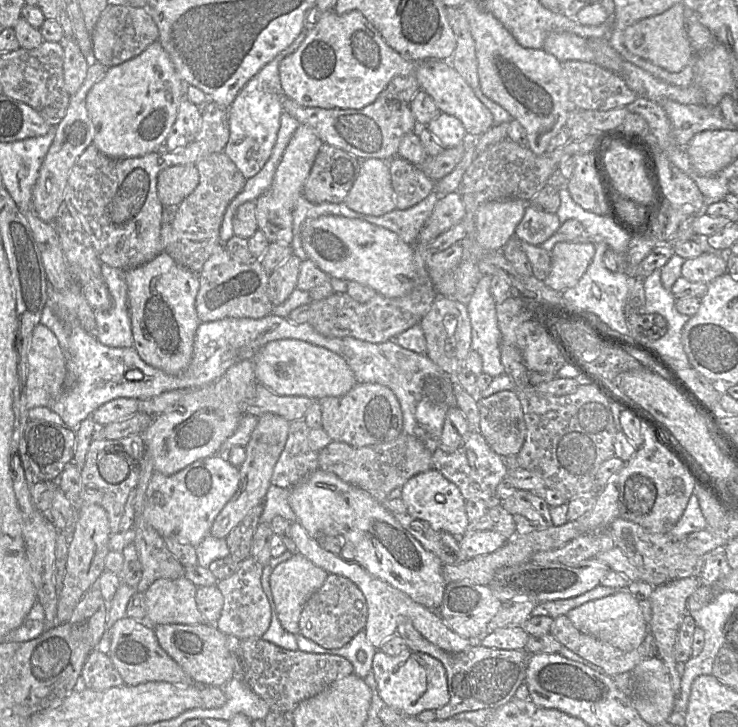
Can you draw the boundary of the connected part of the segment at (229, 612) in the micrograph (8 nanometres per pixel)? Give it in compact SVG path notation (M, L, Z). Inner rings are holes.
M252 556L242 561L237 571L219 580L217 587L223 595L223 608L215 626L225 635L238 639L261 638L271 623L271 610L261 585L263 566Z

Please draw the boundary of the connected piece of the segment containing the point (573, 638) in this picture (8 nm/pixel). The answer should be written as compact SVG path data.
M561 615L554 619L550 634L553 635L564 647L567 647L583 659L602 668L607 676L610 677L624 672L632 672L643 660L658 657L658 647L655 638L650 631L648 631L644 641L638 648L628 652L620 650L593 636L580 632L566 615Z

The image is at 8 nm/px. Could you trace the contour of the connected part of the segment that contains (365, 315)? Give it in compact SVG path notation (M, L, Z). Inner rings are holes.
M461 223L439 234L426 245L414 244L414 263L418 273L418 284L402 297L388 298L376 293L369 301L360 303L345 293L333 293L330 296L310 301L308 323L323 336L330 338L353 337L371 343L383 343L394 340L400 333L419 324L429 311L437 297L427 270L426 262L435 253L441 252L451 245L461 242L466 236L466 230Z

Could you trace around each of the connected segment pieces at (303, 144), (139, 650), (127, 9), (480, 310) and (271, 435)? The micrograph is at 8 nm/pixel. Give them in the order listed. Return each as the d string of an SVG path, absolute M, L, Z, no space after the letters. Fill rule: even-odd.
M300 124L283 153L271 186L255 201L258 229L264 233L269 243L291 245L295 203L303 195L304 183L322 144L322 140L312 128Z
M128 616L116 621L110 628L107 655L124 683L128 686L154 681L168 682L178 686L194 684L192 678L160 646L153 628L146 621L137 621Z
M108 4L91 32L94 59L106 68L119 65L139 55L158 37L158 27L147 7Z
M483 275L465 304L472 328L471 350L481 356L482 371L494 378L504 373L504 367L501 363L502 335L496 303L490 293L491 280L492 276Z
M265 413L258 417L257 425L248 444L245 446L246 458L239 467L238 490L215 518L210 530L210 536L225 539L254 507L264 502L268 488L271 485L273 469L288 437L289 425L288 420L277 414Z

